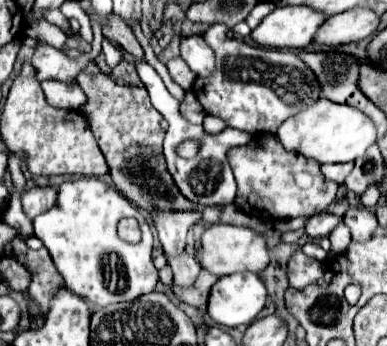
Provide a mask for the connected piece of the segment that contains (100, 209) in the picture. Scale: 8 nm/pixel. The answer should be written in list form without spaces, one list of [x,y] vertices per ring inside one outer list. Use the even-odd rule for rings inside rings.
[[[101,178],[67,180],[57,190],[55,208],[39,214],[33,220],[35,236],[49,250],[55,268],[65,280],[65,286],[91,302],[93,306],[109,306],[117,302],[131,302],[155,290],[157,268],[151,260],[153,236],[145,216],[115,188]],[[133,216],[141,226],[139,244],[119,240],[117,222]]]

